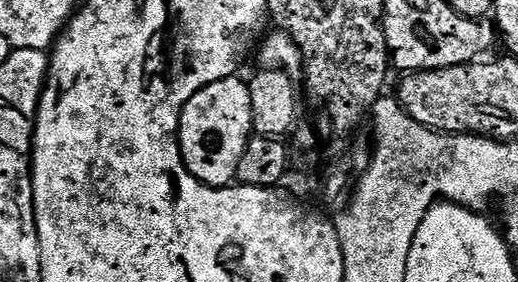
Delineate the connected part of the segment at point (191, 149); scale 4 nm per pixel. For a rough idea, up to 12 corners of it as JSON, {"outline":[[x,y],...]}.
{"outline":[[206,84],[178,119],[182,162],[219,190],[252,135],[250,85]]}

